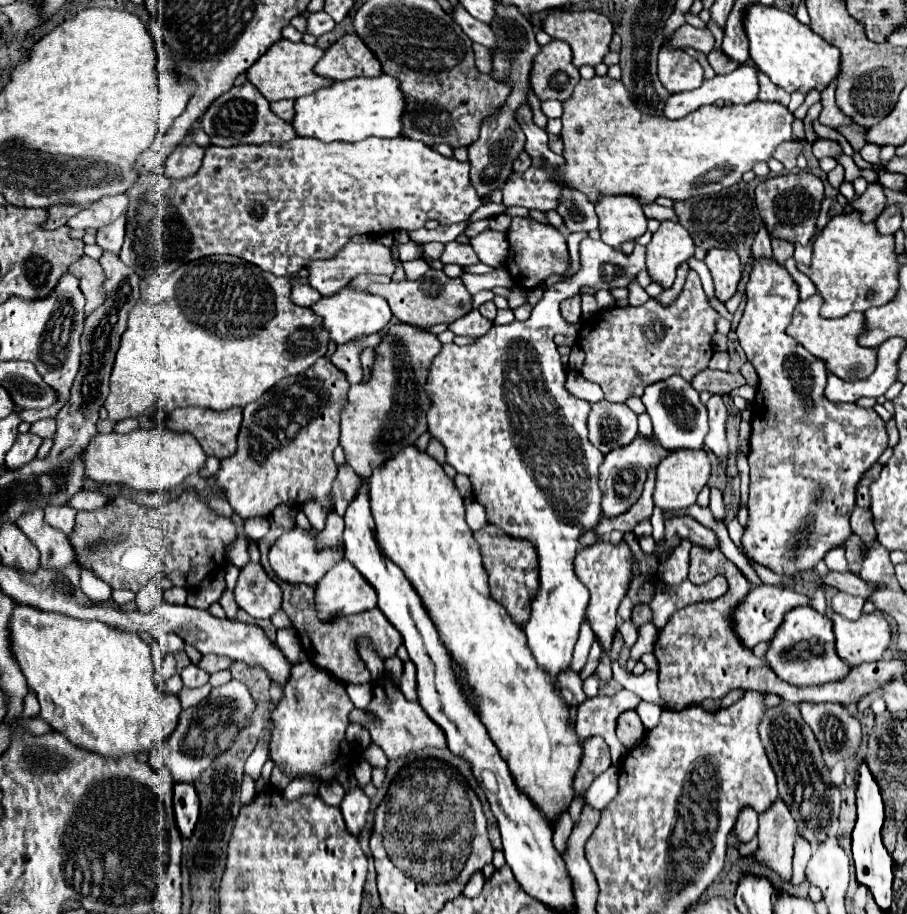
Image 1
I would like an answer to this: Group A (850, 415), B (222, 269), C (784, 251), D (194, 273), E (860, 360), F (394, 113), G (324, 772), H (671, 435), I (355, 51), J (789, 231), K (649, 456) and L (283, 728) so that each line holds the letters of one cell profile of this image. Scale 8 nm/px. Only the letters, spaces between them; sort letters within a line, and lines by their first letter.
A
B D
C
E
F
G L
H
I
J
K

